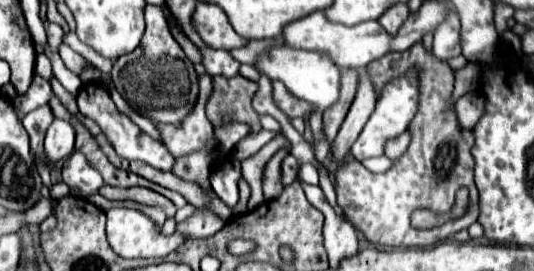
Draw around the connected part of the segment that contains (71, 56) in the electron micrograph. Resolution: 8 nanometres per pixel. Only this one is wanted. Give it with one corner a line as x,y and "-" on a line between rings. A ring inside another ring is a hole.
61,43
61,47
59,47
59,55
61,55
61,59
63,59
63,63
73,71
73,73
81,73
83,71
83,67
85,67
85,59
81,59
73,49
69,49
67,47
67,43

